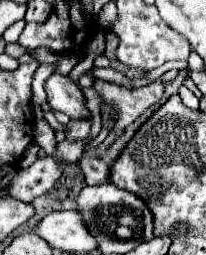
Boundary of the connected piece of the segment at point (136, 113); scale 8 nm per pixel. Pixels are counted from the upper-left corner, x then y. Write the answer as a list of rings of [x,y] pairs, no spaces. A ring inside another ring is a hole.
[[[96,81],[94,87],[102,95],[104,103],[112,103],[118,109],[118,119],[114,123],[114,131],[122,131],[128,127],[136,117],[140,117],[150,105],[160,101],[164,83],[154,81],[148,87],[138,89],[124,89],[118,85],[112,85],[108,81]]]

